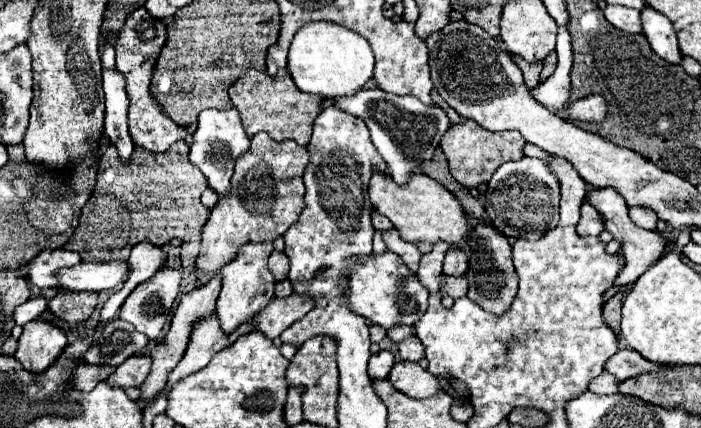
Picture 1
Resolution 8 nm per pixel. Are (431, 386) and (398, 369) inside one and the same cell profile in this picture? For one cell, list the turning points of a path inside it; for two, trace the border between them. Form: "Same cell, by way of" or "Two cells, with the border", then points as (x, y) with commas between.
Same cell, by way of (415, 377)

